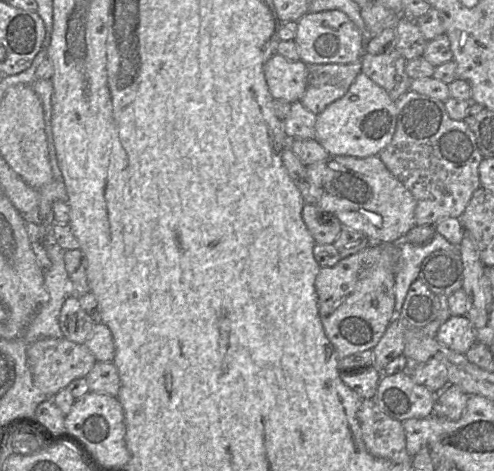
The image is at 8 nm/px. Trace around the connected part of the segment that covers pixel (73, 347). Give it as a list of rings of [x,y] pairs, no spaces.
[[[65,337],[44,338],[34,342],[27,348],[27,358],[34,384],[47,398],[53,398],[75,379],[86,378],[97,362],[85,344],[76,344]]]

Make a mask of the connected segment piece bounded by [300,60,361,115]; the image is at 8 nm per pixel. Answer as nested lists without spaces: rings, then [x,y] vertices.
[[[361,60],[349,64],[306,65],[308,82],[300,102],[315,115],[343,97],[361,72]]]

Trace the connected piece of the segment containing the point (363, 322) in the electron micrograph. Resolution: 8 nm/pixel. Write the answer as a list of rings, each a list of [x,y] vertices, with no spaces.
[[[415,225],[396,243],[372,243],[359,253],[341,258],[332,267],[321,267],[315,280],[319,316],[325,335],[333,346],[338,359],[372,350],[385,333],[395,314],[395,274],[401,255],[400,245],[411,243],[417,246],[428,244],[436,233],[434,226]]]

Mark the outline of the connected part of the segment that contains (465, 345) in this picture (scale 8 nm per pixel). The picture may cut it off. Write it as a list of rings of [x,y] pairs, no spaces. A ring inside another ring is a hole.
[[[450,316],[436,334],[436,340],[450,350],[465,354],[477,342],[476,334],[465,316]]]

